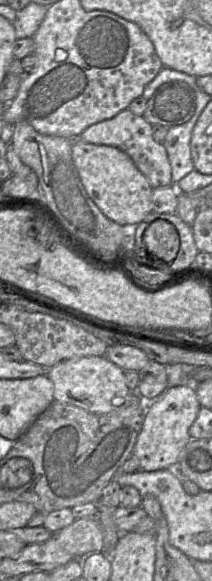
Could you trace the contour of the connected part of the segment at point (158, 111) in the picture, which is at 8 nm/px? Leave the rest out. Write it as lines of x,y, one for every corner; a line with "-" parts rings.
182,82
161,85
147,101
142,117
151,125
173,127
188,122
195,112
194,90

